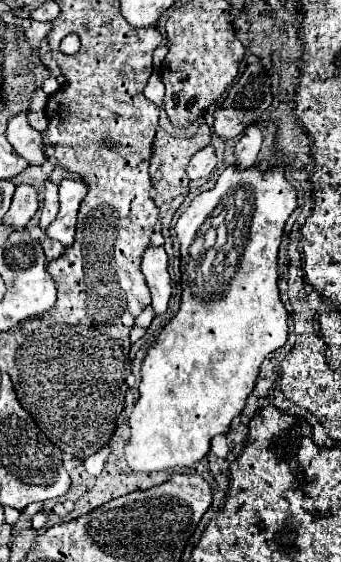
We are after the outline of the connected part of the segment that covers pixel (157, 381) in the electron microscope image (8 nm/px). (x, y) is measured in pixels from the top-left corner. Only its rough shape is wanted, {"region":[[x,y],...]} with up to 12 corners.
{"region":[[229,166],[177,220],[181,308],[125,444],[151,474],[227,434],[287,342],[281,168]]}

